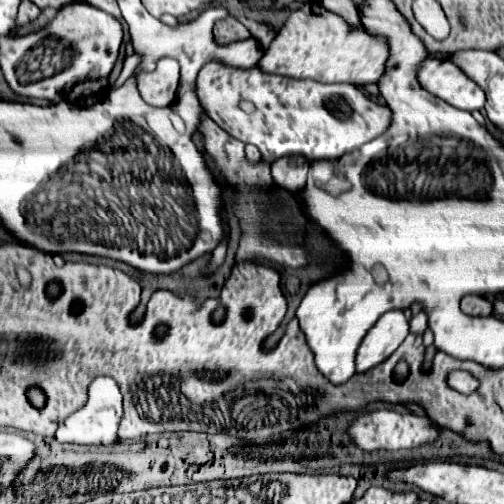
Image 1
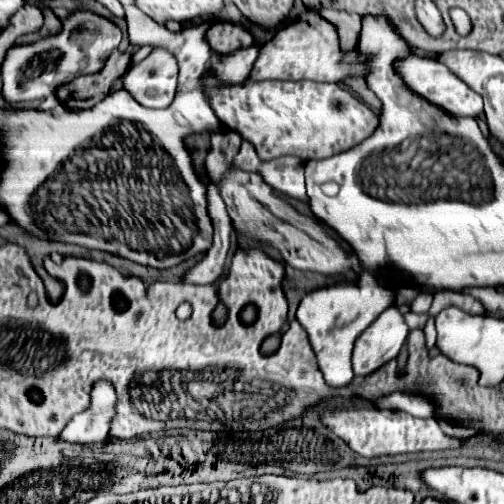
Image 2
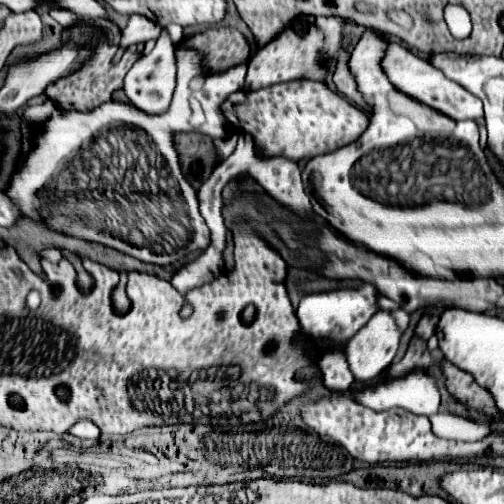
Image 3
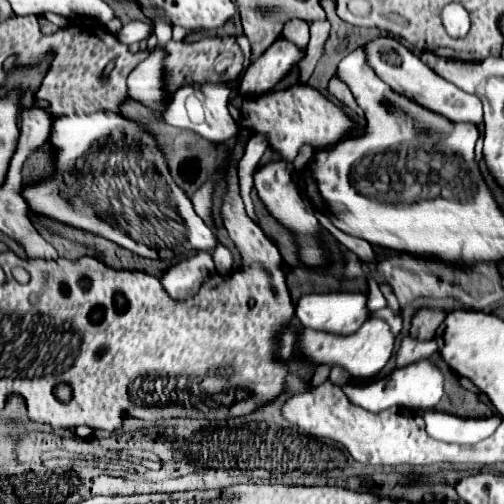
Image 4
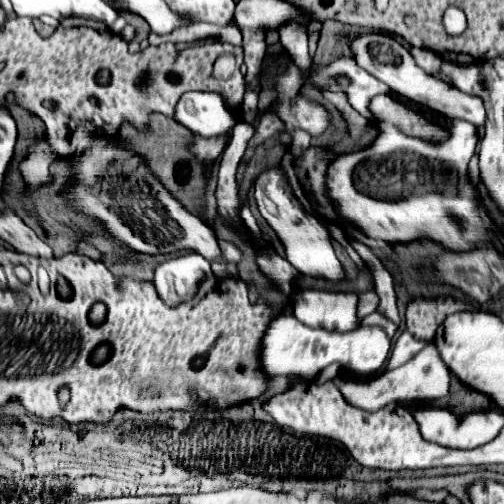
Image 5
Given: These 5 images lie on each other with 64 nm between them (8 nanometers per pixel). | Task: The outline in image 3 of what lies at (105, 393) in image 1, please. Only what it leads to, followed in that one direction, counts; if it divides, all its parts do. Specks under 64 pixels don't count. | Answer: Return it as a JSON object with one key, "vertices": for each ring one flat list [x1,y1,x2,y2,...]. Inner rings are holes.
{"vertices":[[80,418,70,430,68,434,82,438,82,440,98,440,100,438,100,428,90,420,90,418]]}

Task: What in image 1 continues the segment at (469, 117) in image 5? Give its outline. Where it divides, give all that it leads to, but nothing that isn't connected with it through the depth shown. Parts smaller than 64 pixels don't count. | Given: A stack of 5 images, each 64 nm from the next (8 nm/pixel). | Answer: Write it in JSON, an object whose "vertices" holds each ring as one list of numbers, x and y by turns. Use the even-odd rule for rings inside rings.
{"vertices":[[428,58,420,66,420,84,424,84,424,88,428,88,434,96,440,96,460,110,480,110,486,102,484,90,454,62,444,58]]}

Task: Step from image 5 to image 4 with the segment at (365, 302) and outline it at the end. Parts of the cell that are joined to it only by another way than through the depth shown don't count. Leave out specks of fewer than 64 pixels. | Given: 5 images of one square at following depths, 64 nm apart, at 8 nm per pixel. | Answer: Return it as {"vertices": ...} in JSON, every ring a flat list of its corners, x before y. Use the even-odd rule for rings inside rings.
{"vertices":[[367,274,367,284,368,308,370,308,370,312,376,312,376,310,380,310,380,308,386,306,386,298,384,298,384,294,380,292,380,288,378,288,378,284,376,284,371,274]]}

